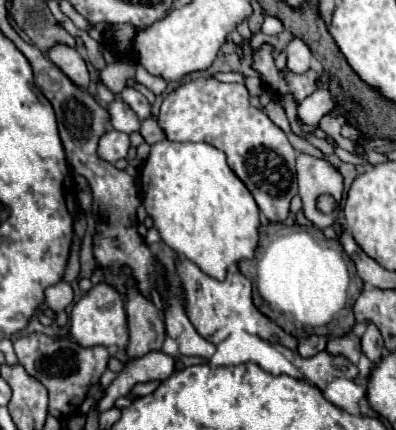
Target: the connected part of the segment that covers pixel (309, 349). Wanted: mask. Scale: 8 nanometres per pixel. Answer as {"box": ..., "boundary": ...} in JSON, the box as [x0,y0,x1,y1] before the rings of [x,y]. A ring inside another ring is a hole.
{"box":[297,336,327,358],"boundary":[[[309,336],[303,342],[299,342],[297,352],[299,352],[299,356],[309,358],[309,356],[315,356],[317,352],[325,350],[325,344],[327,344],[327,338],[325,336]]]}

